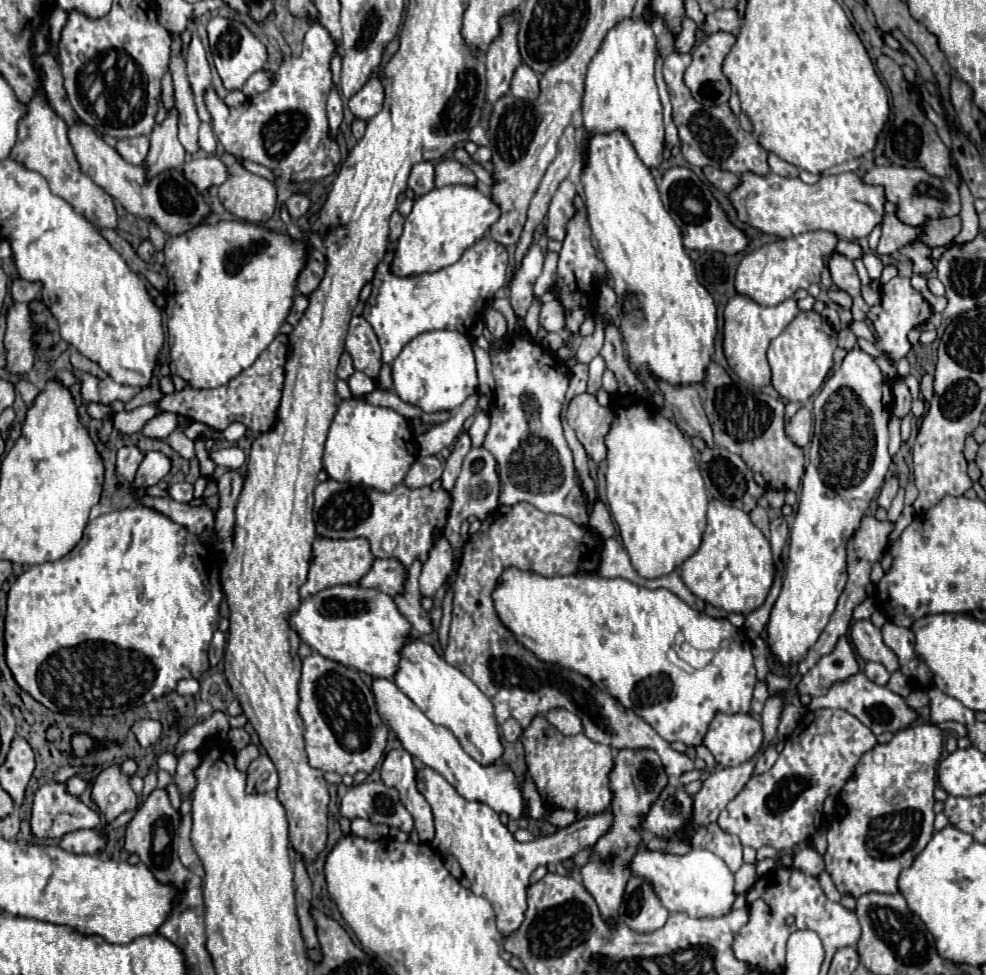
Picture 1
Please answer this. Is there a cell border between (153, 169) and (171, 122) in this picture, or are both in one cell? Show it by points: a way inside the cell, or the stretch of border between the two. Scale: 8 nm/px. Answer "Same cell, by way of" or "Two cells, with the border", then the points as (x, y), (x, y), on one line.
Same cell, by way of (156, 168), (163, 155)

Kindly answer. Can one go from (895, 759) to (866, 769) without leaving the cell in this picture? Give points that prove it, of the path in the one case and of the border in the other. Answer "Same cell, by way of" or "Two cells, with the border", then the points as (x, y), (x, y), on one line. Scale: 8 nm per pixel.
Same cell, by way of (877, 770)

